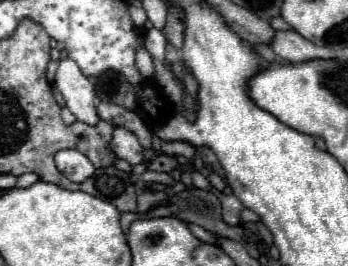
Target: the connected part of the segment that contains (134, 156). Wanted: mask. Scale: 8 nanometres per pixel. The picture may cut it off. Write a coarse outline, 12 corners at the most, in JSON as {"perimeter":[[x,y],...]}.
{"perimeter":[[116,126],[110,150],[128,164],[144,160],[142,146],[128,128]]}

